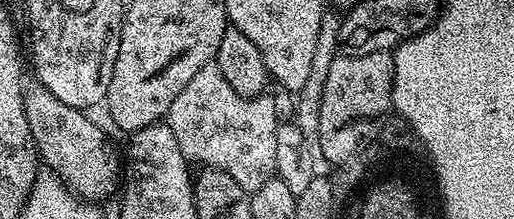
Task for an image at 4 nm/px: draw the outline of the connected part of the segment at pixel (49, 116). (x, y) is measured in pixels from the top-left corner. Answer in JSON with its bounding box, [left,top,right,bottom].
[23,81,121,201]

